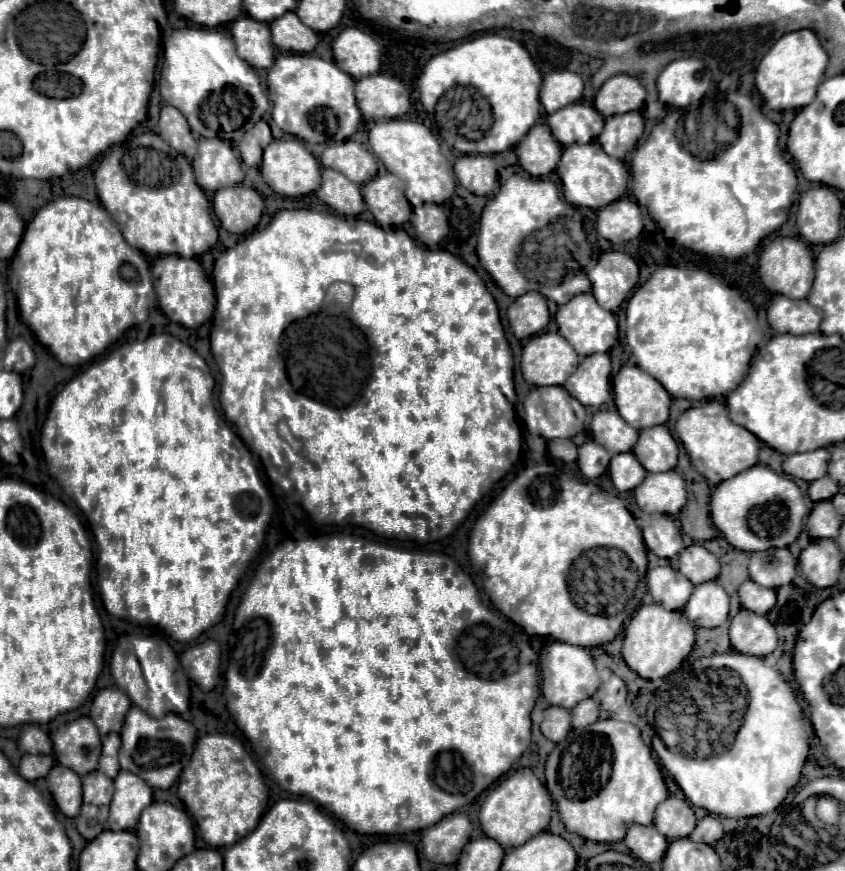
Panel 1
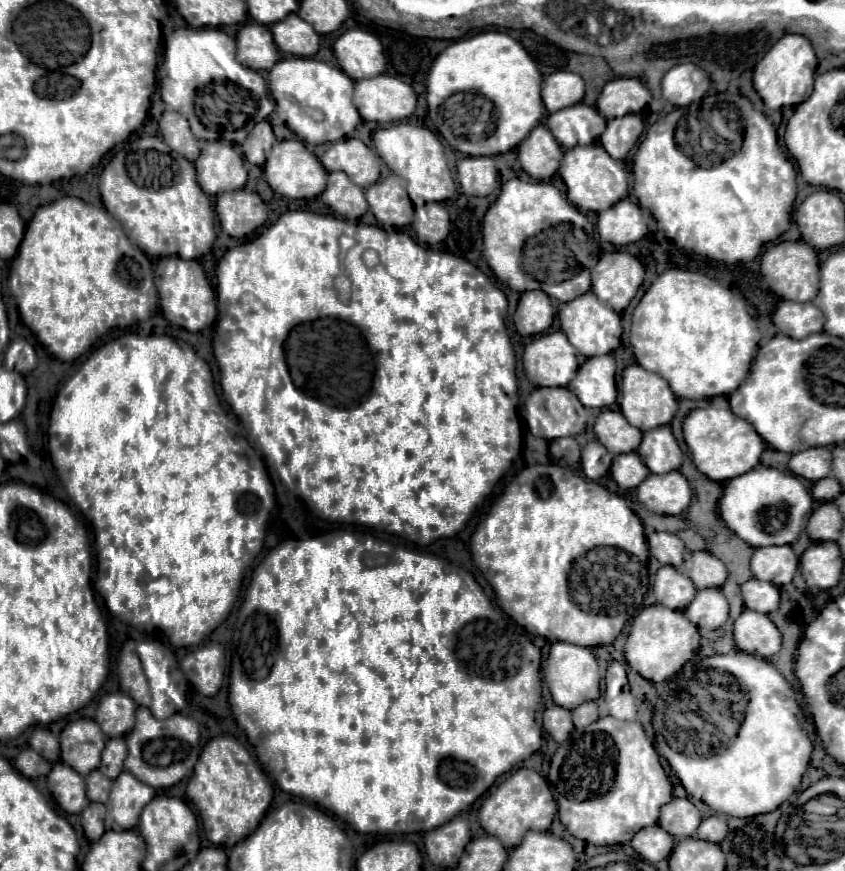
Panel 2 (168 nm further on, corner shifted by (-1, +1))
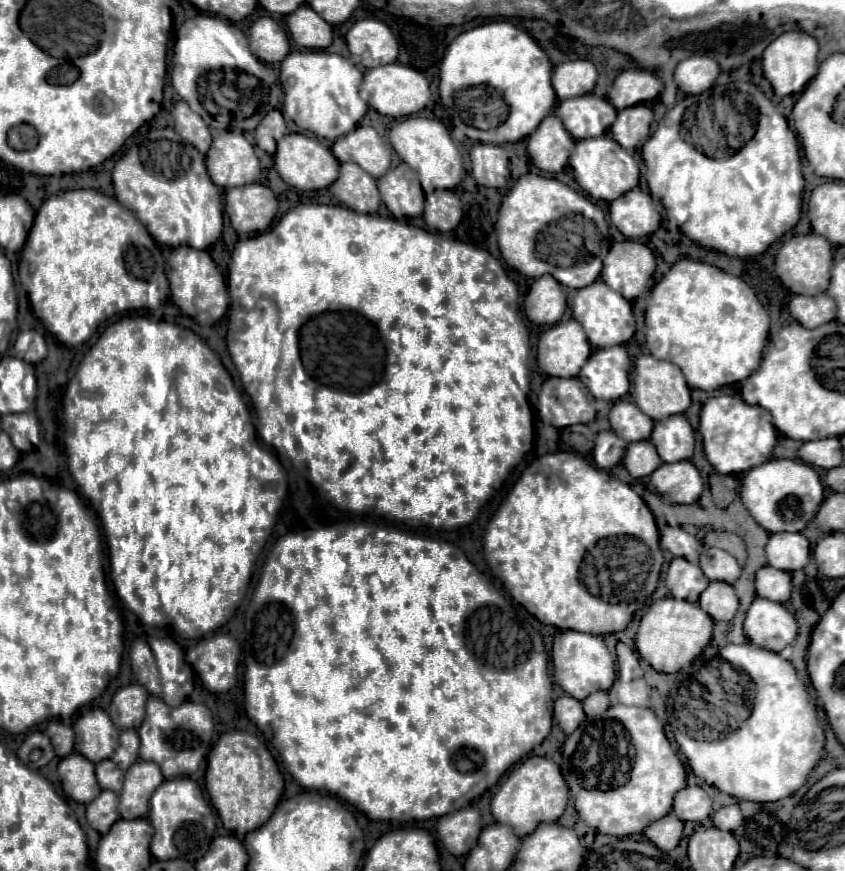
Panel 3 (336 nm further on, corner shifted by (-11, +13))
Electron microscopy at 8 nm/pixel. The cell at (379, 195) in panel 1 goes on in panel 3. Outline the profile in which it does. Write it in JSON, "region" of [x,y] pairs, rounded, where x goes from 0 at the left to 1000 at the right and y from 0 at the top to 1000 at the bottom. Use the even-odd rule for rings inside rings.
{"region":[[[473,187],[469,194],[462,194],[447,206],[447,217],[459,242],[469,251],[497,249],[502,240],[503,224],[497,215],[495,201],[480,187]]]}

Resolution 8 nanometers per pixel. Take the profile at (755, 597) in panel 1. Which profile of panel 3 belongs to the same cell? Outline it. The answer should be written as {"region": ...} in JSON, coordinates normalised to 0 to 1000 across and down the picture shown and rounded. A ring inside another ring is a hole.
{"region":[[[904,649],[902,653],[895,656],[895,681],[897,681],[897,685],[930,692],[937,681],[935,658]]]}

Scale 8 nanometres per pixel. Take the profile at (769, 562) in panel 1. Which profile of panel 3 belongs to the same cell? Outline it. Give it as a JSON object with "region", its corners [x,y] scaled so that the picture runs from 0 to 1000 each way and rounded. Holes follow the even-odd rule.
{"region":[[[916,612],[907,623],[909,649],[925,656],[944,656],[959,644],[959,623],[949,612]]]}

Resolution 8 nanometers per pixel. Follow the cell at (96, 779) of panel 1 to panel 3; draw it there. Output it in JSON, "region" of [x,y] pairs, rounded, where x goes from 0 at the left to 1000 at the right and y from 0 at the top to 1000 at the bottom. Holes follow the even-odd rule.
{"region":[[[130,871],[114,878],[114,894],[121,906],[130,906],[135,910],[142,910],[144,908],[144,892],[147,892],[147,887]]]}

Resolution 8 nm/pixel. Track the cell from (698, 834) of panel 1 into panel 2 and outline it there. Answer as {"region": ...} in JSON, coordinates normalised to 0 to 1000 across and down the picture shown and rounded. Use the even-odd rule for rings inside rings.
{"region":[[[843,936],[828,945],[824,961],[836,963],[840,968],[852,968],[859,961],[859,956],[862,956],[859,940],[854,936]]]}

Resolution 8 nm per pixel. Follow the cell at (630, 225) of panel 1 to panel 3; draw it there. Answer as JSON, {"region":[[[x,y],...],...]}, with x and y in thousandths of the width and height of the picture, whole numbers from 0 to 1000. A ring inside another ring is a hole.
{"region":[[[755,215],[743,219],[741,224],[727,228],[722,233],[722,256],[738,270],[738,272],[762,272],[762,270],[769,270],[779,263],[781,258],[781,245],[774,240],[774,233],[772,233],[772,226],[762,219],[757,219]]]}

